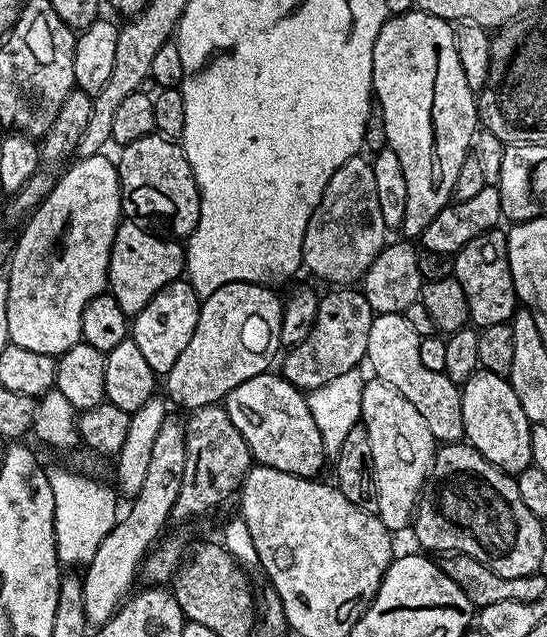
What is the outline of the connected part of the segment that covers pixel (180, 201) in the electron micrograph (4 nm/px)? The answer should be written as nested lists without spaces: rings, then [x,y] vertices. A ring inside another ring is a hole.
[[[155,132],[140,140],[132,140],[132,144],[121,147],[120,153],[122,155],[117,155],[116,165],[118,183],[122,185],[123,211],[139,219],[167,218],[179,239],[189,239],[200,220],[200,196],[181,145]]]

